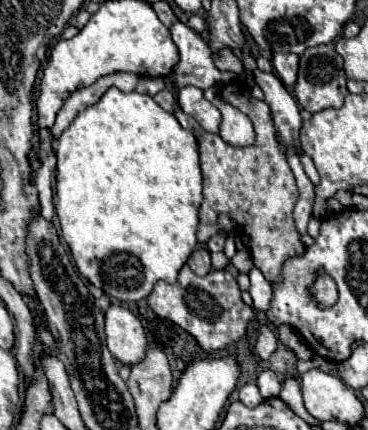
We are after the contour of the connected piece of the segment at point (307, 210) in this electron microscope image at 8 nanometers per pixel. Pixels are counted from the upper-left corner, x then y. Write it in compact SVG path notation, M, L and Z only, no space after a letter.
M288 152L288 164L290 164L290 168L296 176L296 184L298 184L298 190L300 190L300 198L294 206L294 222L296 222L298 232L306 234L306 226L308 226L308 220L312 216L312 206L314 206L314 186L308 180L306 172L302 170L300 158L294 152Z

